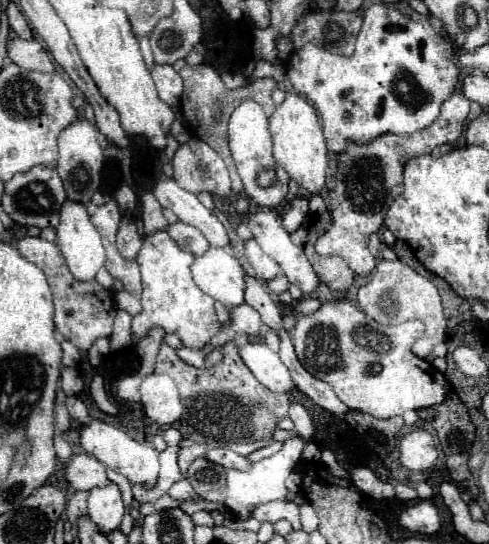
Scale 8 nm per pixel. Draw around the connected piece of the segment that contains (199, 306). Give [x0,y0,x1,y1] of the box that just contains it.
[132,232,220,348]

